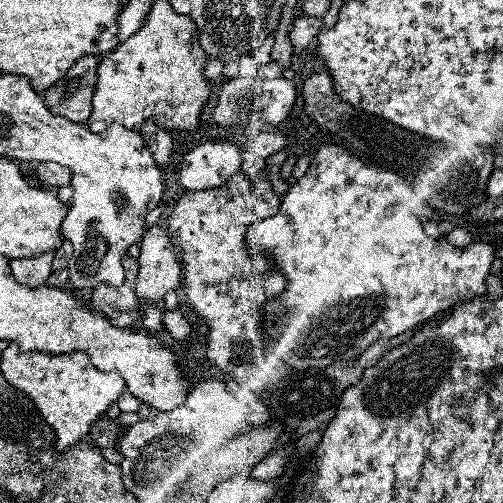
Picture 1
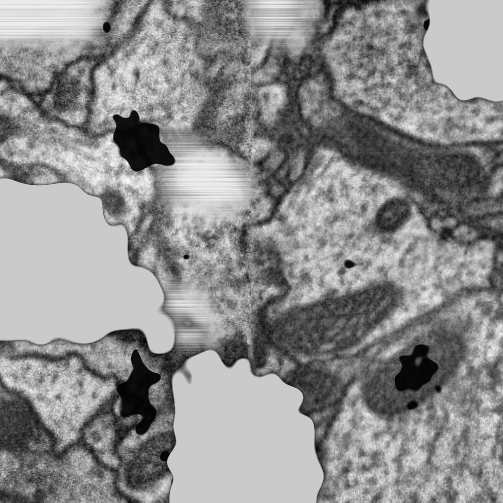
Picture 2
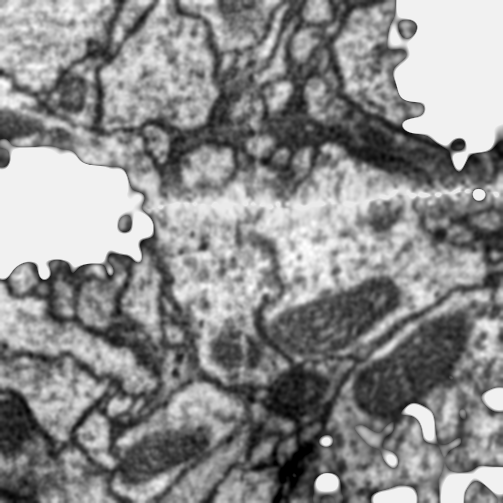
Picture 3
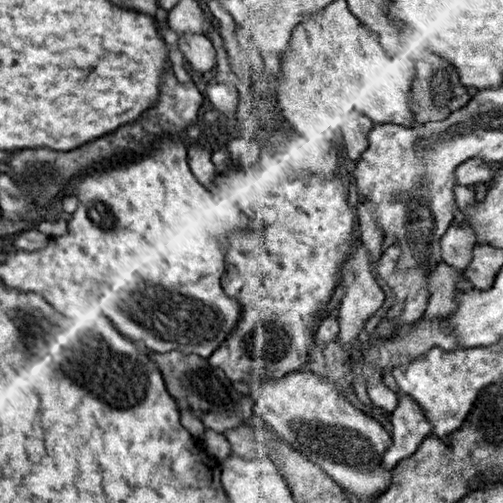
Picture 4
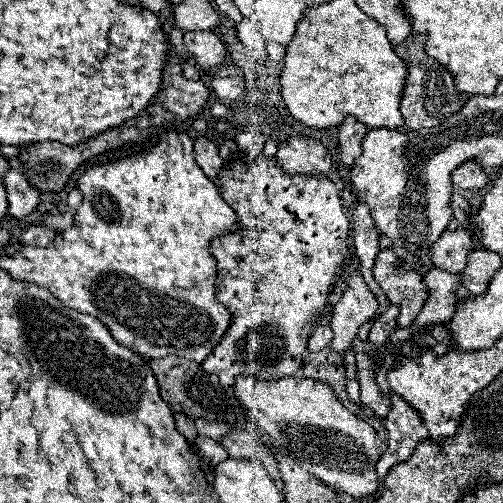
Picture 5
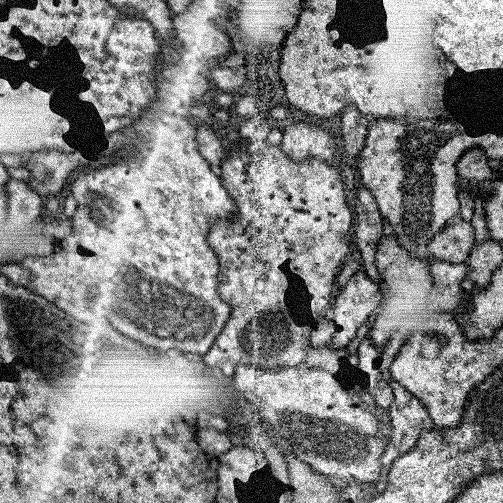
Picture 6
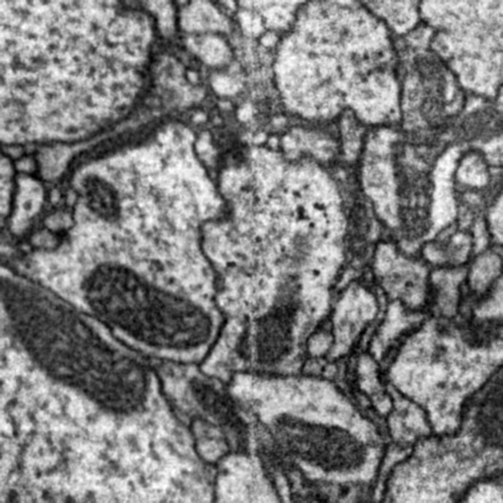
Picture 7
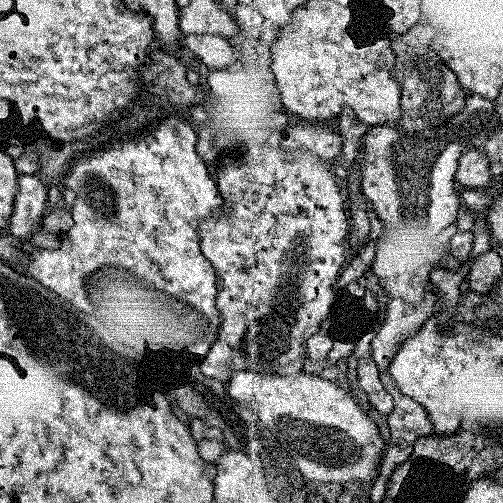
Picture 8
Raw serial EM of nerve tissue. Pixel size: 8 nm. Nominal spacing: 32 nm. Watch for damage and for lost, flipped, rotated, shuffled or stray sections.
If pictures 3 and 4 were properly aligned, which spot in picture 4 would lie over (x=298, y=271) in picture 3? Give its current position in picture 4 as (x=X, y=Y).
(x=204, y=264)

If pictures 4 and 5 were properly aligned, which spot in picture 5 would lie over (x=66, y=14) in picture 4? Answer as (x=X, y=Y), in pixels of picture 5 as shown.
(x=72, y=8)

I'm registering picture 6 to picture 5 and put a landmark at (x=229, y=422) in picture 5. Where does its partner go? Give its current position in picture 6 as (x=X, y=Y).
(x=232, y=414)

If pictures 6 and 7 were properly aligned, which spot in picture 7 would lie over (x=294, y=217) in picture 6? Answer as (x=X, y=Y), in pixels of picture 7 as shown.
(x=291, y=225)

